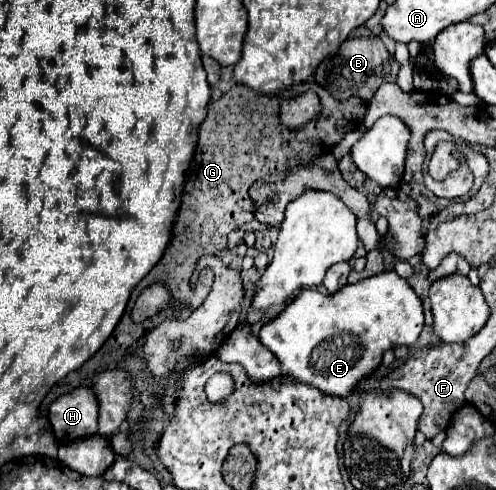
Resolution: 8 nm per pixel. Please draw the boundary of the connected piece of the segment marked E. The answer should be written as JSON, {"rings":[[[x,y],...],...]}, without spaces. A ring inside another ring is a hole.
{"rings":[[[384,271],[354,285],[344,285],[332,295],[324,295],[318,289],[302,291],[274,321],[262,327],[260,341],[276,355],[282,373],[294,377],[296,381],[308,383],[322,393],[348,397],[360,389],[360,383],[374,375],[382,365],[382,357],[388,349],[400,345],[414,345],[424,327],[422,301],[414,289],[396,271]]]}

